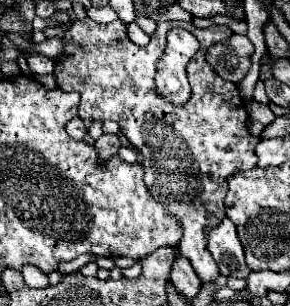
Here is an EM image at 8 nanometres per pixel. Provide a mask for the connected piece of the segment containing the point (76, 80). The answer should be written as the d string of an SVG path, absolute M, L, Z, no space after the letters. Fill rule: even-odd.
M89 19L85 21L75 21L69 31L65 31L65 51L63 55L55 61L55 75L57 75L57 85L63 91L77 91L81 95L81 105L79 105L79 117L83 121L115 121L119 125L119 131L129 139L129 143L143 155L141 163L145 167L145 183L159 203L167 207L167 213L175 215L183 223L183 237L181 237L181 255L189 259L197 275L201 277L203 283L213 281L219 275L217 263L207 251L207 229L217 227L223 217L225 217L225 207L223 199L227 195L227 179L235 171L241 169L253 169L257 165L257 155L255 155L255 145L259 143L259 137L251 135L247 129L247 111L245 103L239 97L237 85L221 79L205 61L205 51L221 41L229 39L231 29L225 25L211 25L207 29L195 29L191 23L181 23L181 21L165 21L159 23L155 33L151 35L151 43L147 47L137 47L135 43L129 41L127 37L127 25L123 21L113 21L109 25L95 25ZM169 29L187 29L193 33L201 45L201 49L191 57L187 63L187 77L191 85L191 99L183 107L175 107L161 99L155 93L155 65L159 57L165 51L165 35Z

